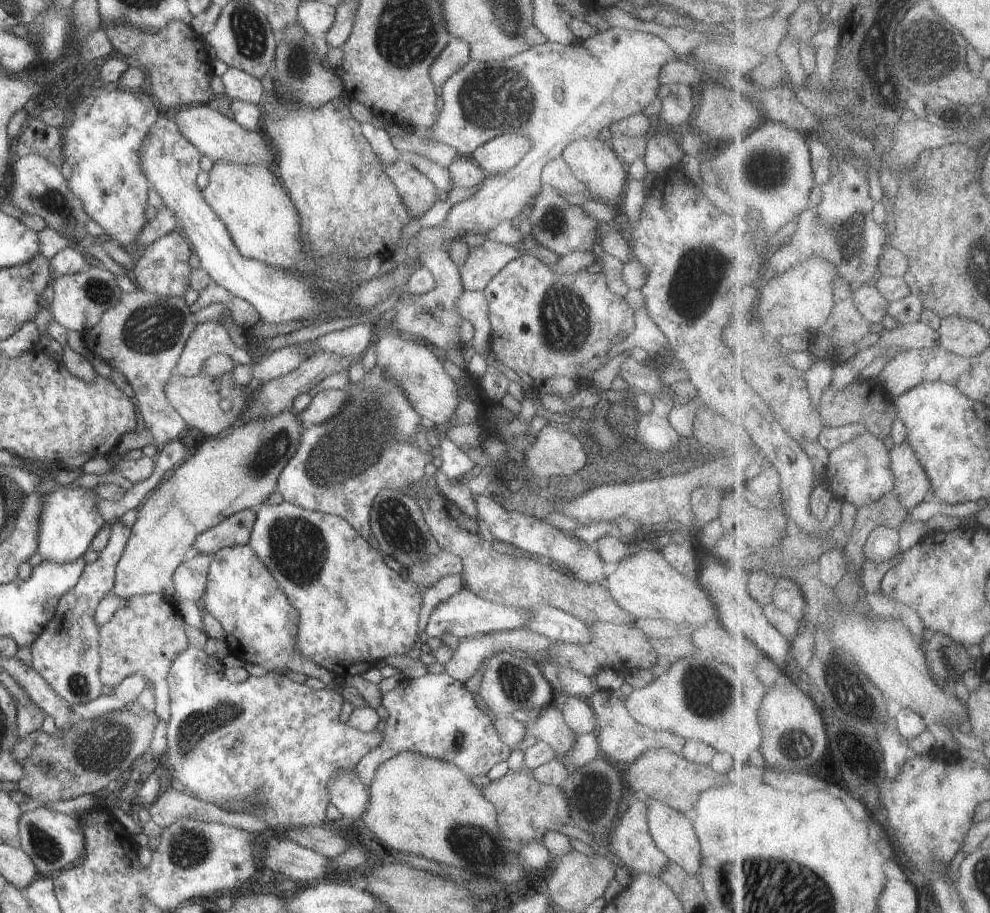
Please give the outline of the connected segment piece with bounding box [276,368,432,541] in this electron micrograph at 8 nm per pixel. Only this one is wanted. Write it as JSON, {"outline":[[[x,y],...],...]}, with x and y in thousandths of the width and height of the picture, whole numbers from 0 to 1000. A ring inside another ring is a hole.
{"outline":[[[381,403],[374,410],[369,407],[365,417],[352,423],[352,438],[341,456],[318,469],[307,470],[299,497],[283,518],[279,538],[285,541],[287,549],[303,556],[341,564],[373,593],[377,588],[374,560],[380,542],[388,535],[402,538],[414,535],[420,525],[429,521],[428,510],[435,506],[436,499],[432,495],[426,495],[416,486],[419,472],[425,470],[424,460],[425,456],[412,442],[408,429],[396,414],[383,410]]]}

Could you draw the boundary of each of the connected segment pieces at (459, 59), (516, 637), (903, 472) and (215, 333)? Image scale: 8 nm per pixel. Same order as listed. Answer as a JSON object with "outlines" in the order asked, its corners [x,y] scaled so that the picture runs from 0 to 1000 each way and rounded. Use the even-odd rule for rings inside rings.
{"outlines":[[[[456,41],[453,48],[434,72],[434,88],[441,99],[463,77],[467,77],[476,65],[476,51],[465,42]]],[[[529,688],[511,690],[509,692],[497,692],[495,694],[489,694],[484,699],[473,699],[466,700],[463,710],[458,712],[458,716],[455,720],[455,725],[448,728],[448,734],[453,737],[459,745],[470,748],[472,745],[477,743],[479,738],[485,732],[485,728],[492,724],[498,716],[505,715],[516,715],[519,716],[522,713],[525,714],[545,714],[545,712],[552,712],[558,708],[558,701],[545,697],[545,694],[539,694]]],[[[916,482],[905,487],[901,494],[901,510],[903,519],[905,519],[905,539],[909,541],[911,554],[921,559],[939,547],[943,530],[939,526],[937,515],[933,513],[925,491],[921,486],[917,486]]],[[[220,353],[199,354],[187,375],[182,394],[177,403],[180,412],[196,413],[204,409],[208,392],[217,388],[232,390],[238,399],[253,399],[251,382],[240,381],[226,356]]]]}

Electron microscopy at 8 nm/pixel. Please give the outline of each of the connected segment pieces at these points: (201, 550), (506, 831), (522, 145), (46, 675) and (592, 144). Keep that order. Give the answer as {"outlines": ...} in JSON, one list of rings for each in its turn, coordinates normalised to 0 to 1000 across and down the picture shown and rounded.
{"outlines":[[[[256,556],[235,563],[232,567],[222,572],[220,576],[201,585],[194,600],[200,607],[215,610],[219,602],[224,602],[226,599],[249,597],[253,594],[259,564],[260,560]]],[[[530,840],[523,843],[515,842],[507,852],[491,859],[486,869],[491,876],[501,883],[505,913],[509,913],[521,928],[529,927],[533,922],[547,924],[547,918],[552,911],[562,911],[566,905],[577,903],[576,883],[570,866],[563,861],[543,857],[536,842]]],[[[521,145],[509,146],[483,160],[475,173],[492,192],[499,192],[516,186],[536,161],[537,156],[531,149]]],[[[139,558],[130,559],[123,564],[123,567],[120,567],[119,572],[112,574],[109,594],[99,605],[99,612],[86,618],[77,642],[68,646],[67,651],[61,655],[55,677],[48,680],[44,690],[31,705],[32,732],[71,773],[87,771],[103,762],[105,749],[100,740],[101,686],[96,682],[95,676],[101,657],[115,644],[116,622],[125,607],[125,600],[133,585],[133,576],[138,565]]],[[[590,151],[578,156],[570,166],[570,177],[584,197],[595,207],[595,212],[604,221],[617,221],[620,217],[628,216],[635,196],[633,181],[621,168],[621,160],[615,160],[608,151]]]]}

